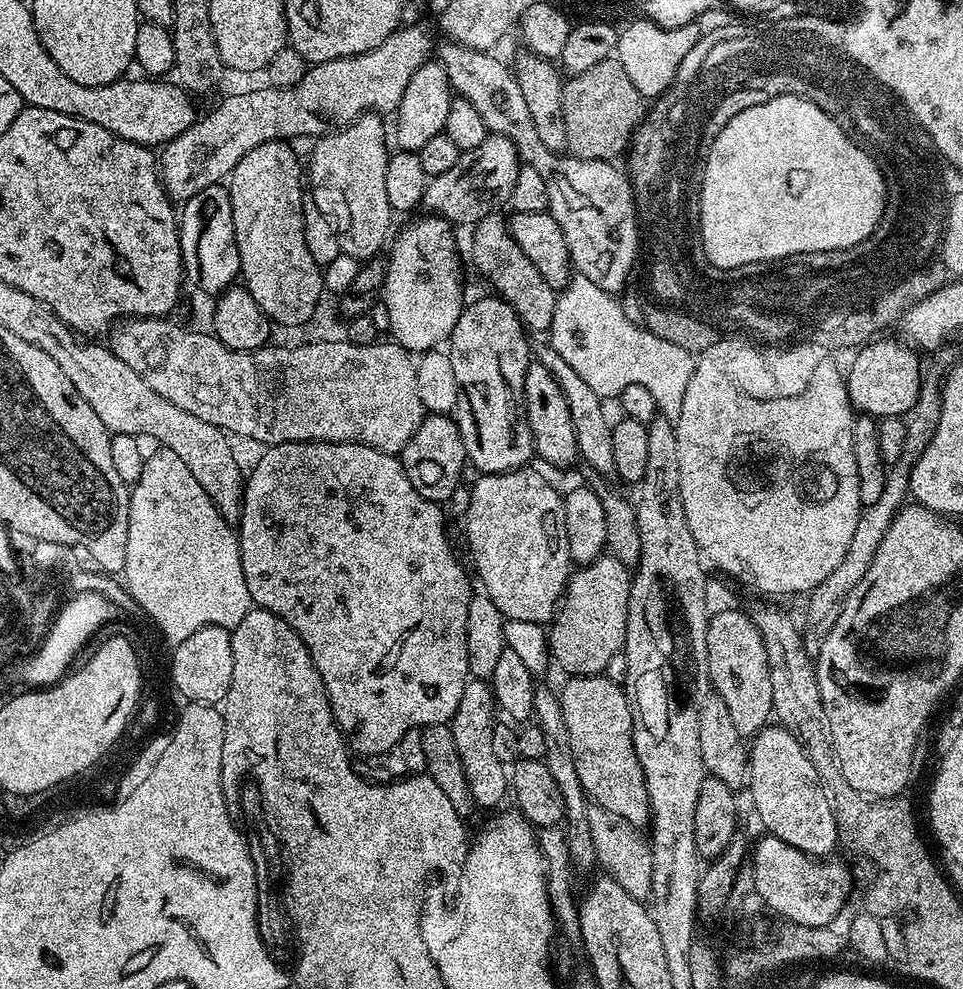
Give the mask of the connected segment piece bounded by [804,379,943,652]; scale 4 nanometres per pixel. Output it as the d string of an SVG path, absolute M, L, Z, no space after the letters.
M928 379L921 383L919 392L919 401L915 403L911 411L906 414L903 438L902 455L898 462L889 467L885 489L882 490L881 498L878 498L873 505L864 508L861 511L858 524L855 526L854 535L850 540L850 547L846 550L846 555L842 562L838 564L837 569L830 574L830 577L824 578L807 597L806 618L804 620L805 648L810 652L819 649L819 643L824 640L834 623L841 614L842 606L846 598L854 587L862 580L862 577L870 568L874 560L874 554L877 553L878 546L881 545L882 538L886 536L886 530L889 529L890 522L896 516L896 513L904 506L909 497L910 474L919 458L922 458L923 451L929 446L934 438L934 433L938 428L938 421L942 414L942 396L943 385L939 379Z

